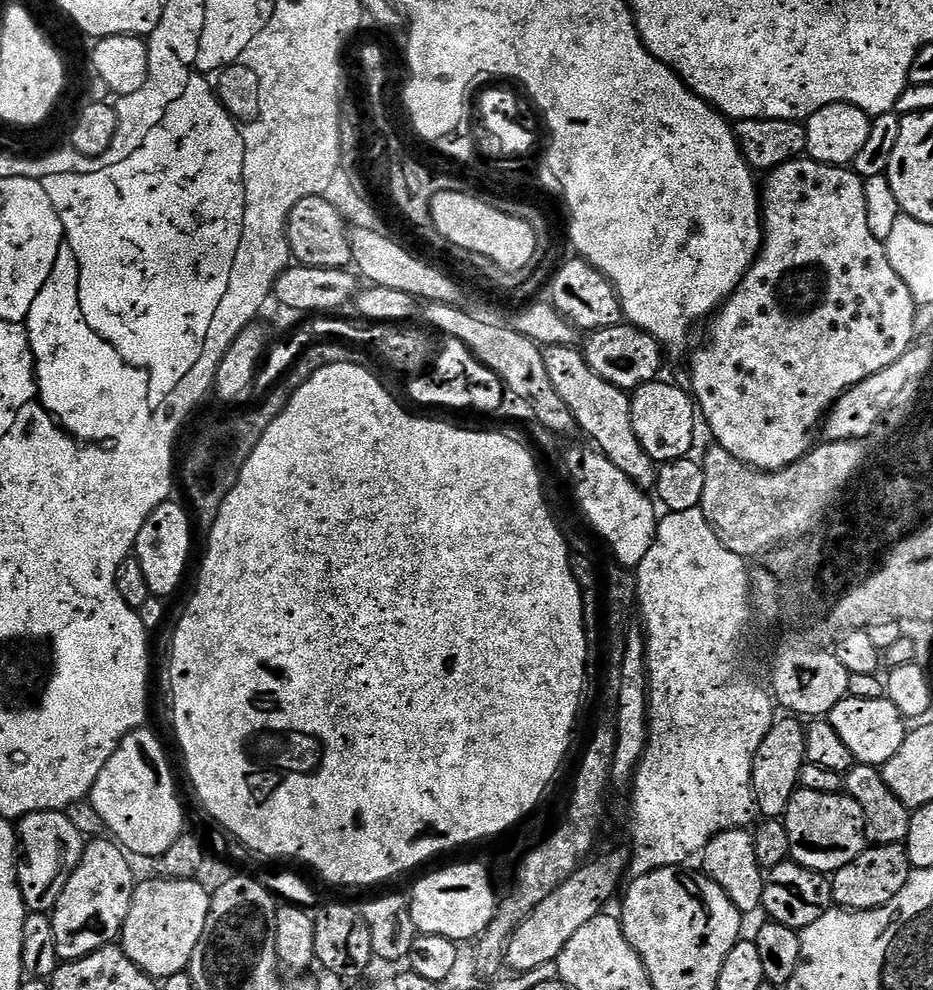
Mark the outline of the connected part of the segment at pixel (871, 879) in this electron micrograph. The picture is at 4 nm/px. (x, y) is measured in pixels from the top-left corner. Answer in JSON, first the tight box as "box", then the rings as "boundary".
{"box":[831,844,914,912],"boundary":[[[878,844],[865,848],[854,862],[846,862],[831,873],[832,903],[835,907],[846,908],[849,912],[865,912],[886,906],[902,886],[906,886],[908,875],[914,871],[908,861],[908,849],[904,844]]]}

